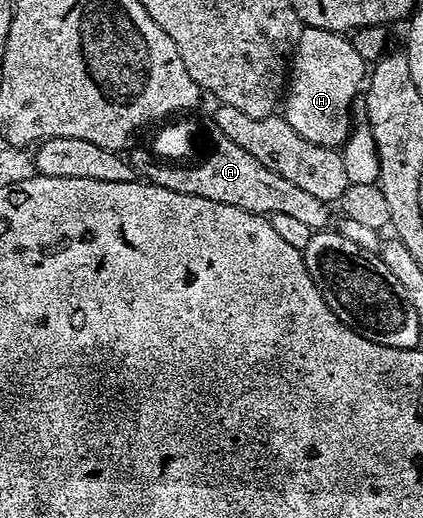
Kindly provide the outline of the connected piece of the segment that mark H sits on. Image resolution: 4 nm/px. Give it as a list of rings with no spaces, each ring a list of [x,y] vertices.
[[[304,27],[290,61],[285,96],[287,108],[283,110],[283,117],[312,143],[340,147],[350,133],[349,116],[366,74],[367,64],[348,37],[325,29]]]

